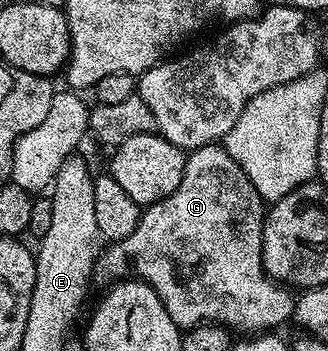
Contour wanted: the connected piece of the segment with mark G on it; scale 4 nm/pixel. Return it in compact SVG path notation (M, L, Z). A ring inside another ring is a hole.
M219 143L207 144L201 148L191 149L187 153L184 162L184 177L182 182L178 182L178 190L174 190L174 194L170 194L166 198L162 198L158 202L147 205L140 213L140 221L134 230L134 234L130 234L130 238L125 240L117 240L107 245L108 249L99 253L96 266L94 269L97 277L105 276L108 282L119 282L125 279L126 274L132 278L139 278L144 283L150 285L158 294L158 298L162 298L162 302L166 306L166 312L170 314L170 318L174 318L174 322L181 330L195 328L198 324L223 324L225 328L233 333L239 334L264 334L269 330L276 330L279 324L284 324L287 320L293 319L296 311L297 297L285 285L274 283L271 276L264 271L264 263L262 262L262 230L264 229L264 217L266 215L266 202L258 194L258 190L250 182L250 178L242 169L236 167L234 158L230 158L227 148Z

